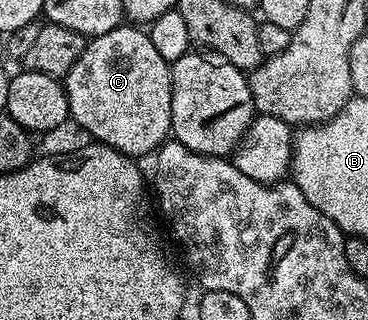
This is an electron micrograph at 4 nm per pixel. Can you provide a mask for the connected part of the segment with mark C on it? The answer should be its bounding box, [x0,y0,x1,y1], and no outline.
[64,26,172,158]

